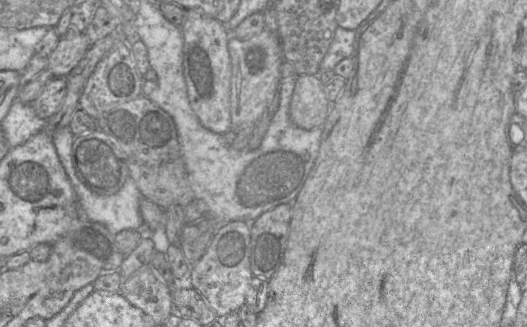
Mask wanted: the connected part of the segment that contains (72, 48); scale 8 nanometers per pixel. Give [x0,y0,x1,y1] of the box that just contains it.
[46,32,91,78]

